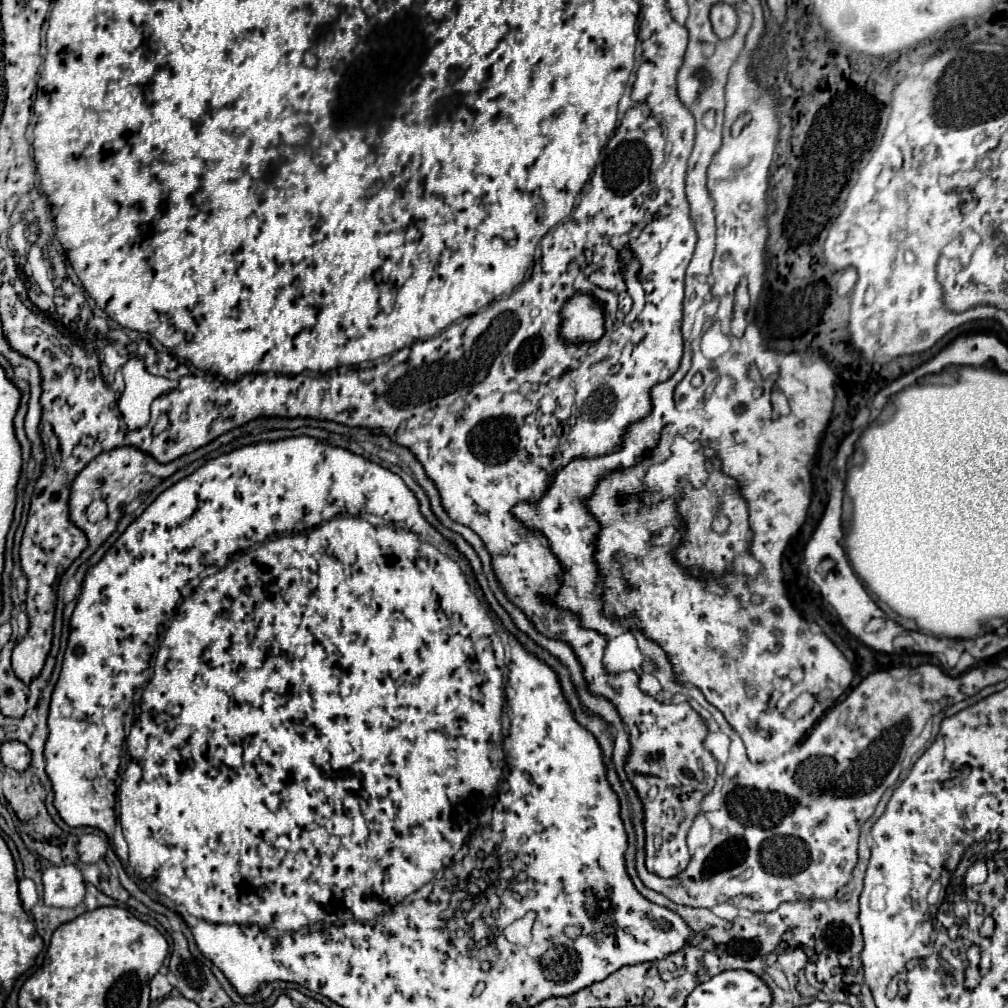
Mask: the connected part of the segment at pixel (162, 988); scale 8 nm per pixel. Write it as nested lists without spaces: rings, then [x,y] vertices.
[[[158,972],[158,974],[150,980],[150,998],[152,998],[152,1002],[166,998],[166,996],[170,994],[170,990],[172,990],[172,984],[170,984],[170,980],[166,978],[164,972]]]

